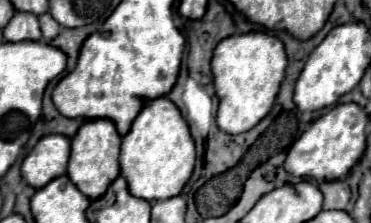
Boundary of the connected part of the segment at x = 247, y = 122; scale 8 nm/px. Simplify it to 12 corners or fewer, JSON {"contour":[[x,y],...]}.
{"contour":[[264,32],[224,38],[211,60],[228,134],[254,128],[286,70]]}

